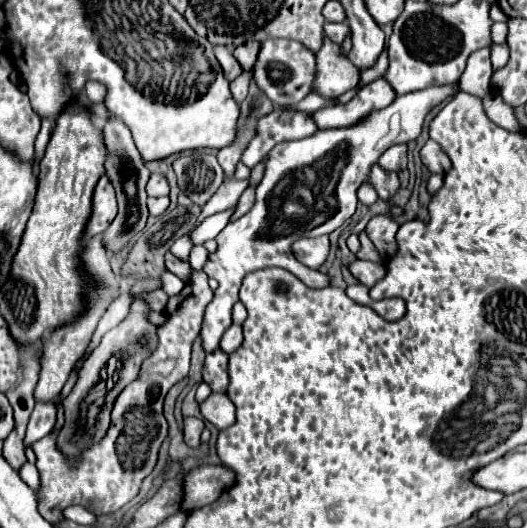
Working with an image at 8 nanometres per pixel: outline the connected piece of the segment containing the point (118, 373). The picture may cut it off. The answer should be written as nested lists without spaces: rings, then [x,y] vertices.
[[[140,277],[132,285],[132,289],[130,289],[132,303],[130,303],[128,317],[118,327],[114,327],[112,331],[108,331],[102,337],[100,345],[90,353],[84,367],[80,369],[74,389],[62,401],[64,427],[60,429],[60,433],[56,437],[56,445],[58,445],[58,451],[68,461],[76,463],[82,457],[82,453],[86,449],[90,449],[90,445],[96,445],[106,435],[106,429],[110,429],[110,413],[112,413],[118,393],[122,393],[122,389],[138,377],[138,369],[140,369],[142,361],[146,357],[150,357],[150,353],[154,353],[154,349],[158,347],[158,335],[156,335],[158,327],[148,321],[150,307],[146,301],[140,299],[140,295],[150,293],[160,287],[162,287],[160,277],[158,279],[156,277]]]

